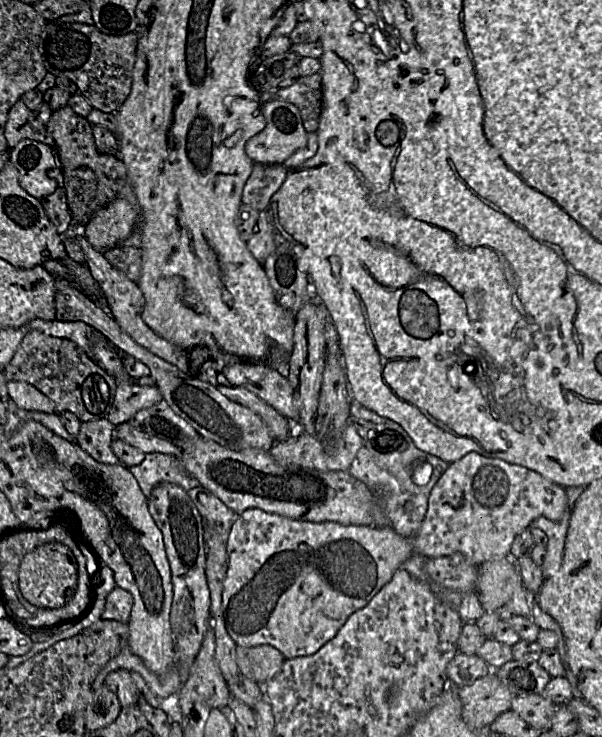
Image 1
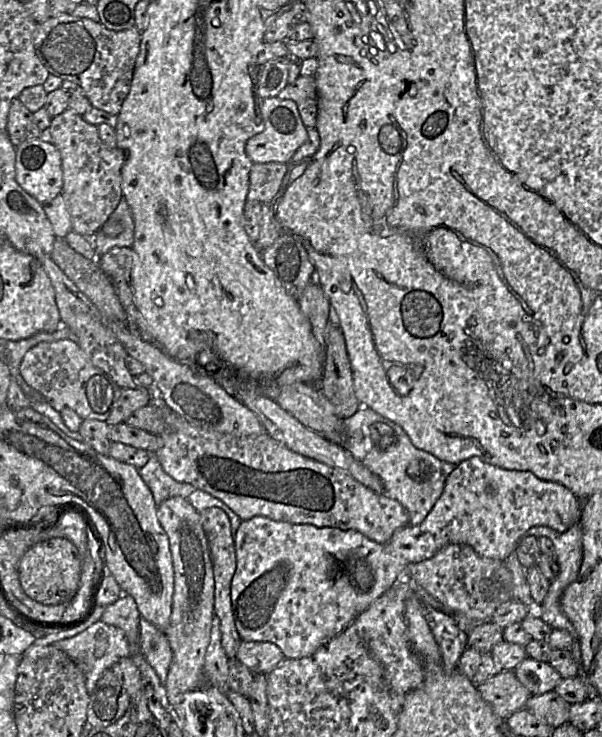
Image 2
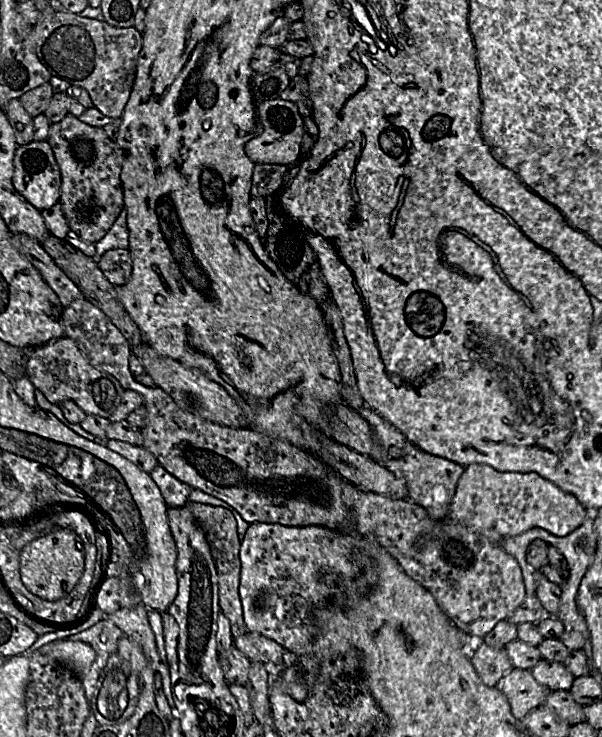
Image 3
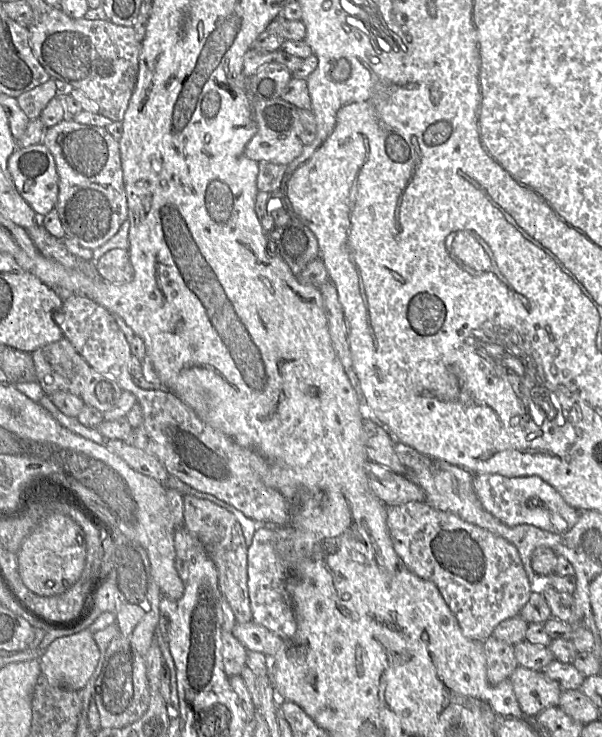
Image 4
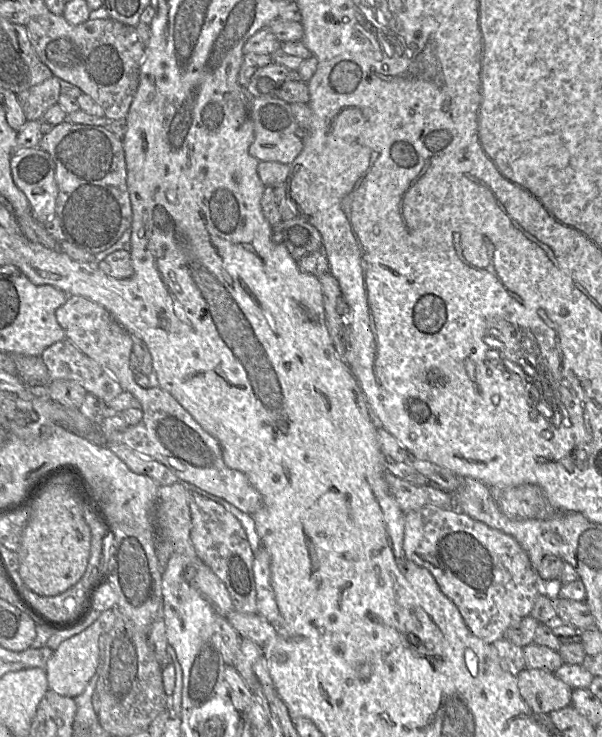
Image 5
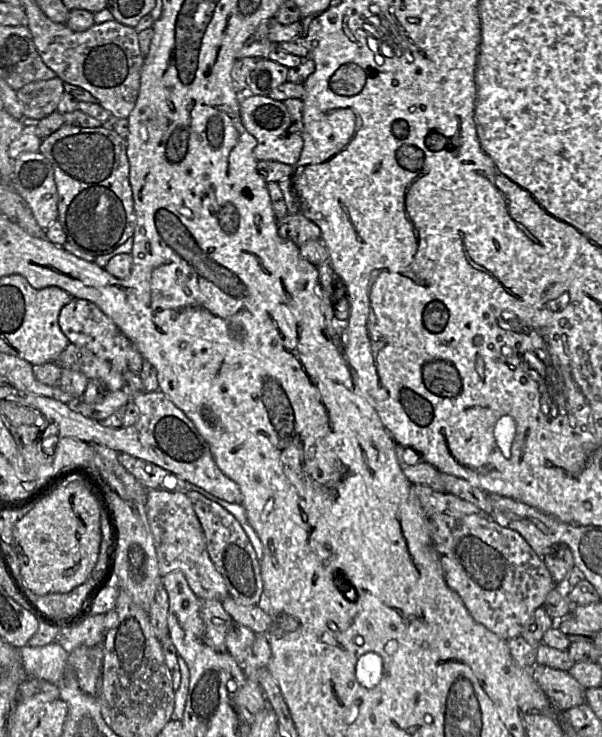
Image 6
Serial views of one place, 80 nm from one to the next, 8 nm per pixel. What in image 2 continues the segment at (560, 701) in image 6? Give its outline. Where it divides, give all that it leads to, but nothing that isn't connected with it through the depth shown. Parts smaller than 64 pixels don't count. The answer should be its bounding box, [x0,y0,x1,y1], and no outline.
[477,670,532,720]

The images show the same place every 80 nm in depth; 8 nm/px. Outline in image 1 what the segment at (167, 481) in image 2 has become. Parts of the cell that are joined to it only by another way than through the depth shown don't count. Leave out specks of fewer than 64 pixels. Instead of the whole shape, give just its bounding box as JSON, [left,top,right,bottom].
[128,452,201,497]

